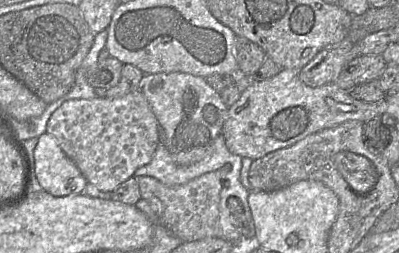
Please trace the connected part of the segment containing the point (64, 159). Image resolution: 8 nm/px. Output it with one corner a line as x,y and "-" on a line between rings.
52,135
38,137
33,158
35,177
43,191
56,197
83,193
87,180

